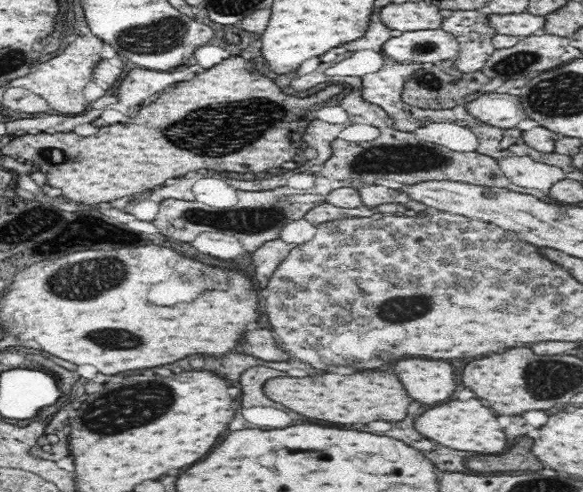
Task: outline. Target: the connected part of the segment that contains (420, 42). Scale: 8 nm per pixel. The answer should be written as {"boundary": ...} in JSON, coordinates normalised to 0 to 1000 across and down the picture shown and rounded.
{"boundary":[[[758,57],[691,65],[657,87],[657,108],[674,122],[719,128],[727,136],[780,120],[787,98],[786,81]]]}

